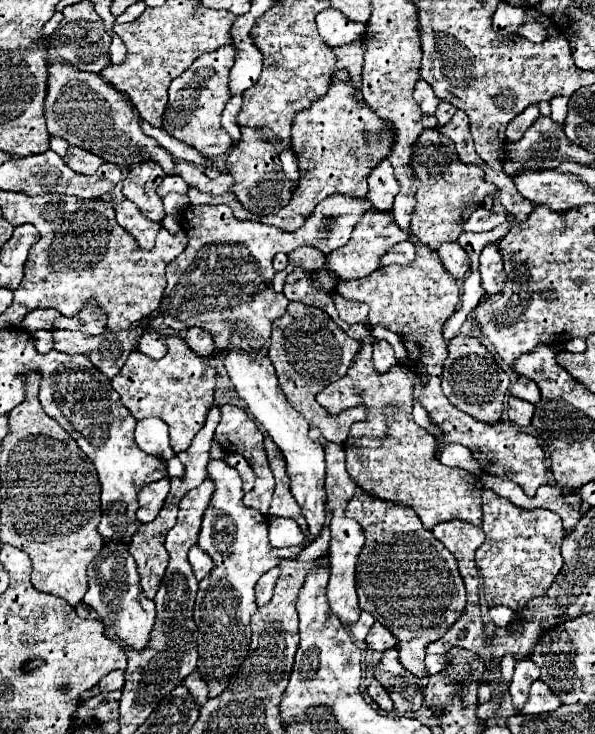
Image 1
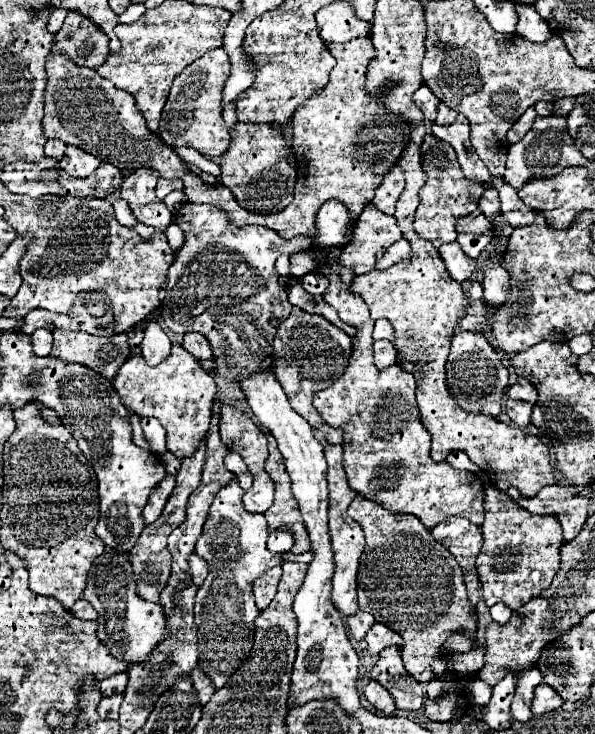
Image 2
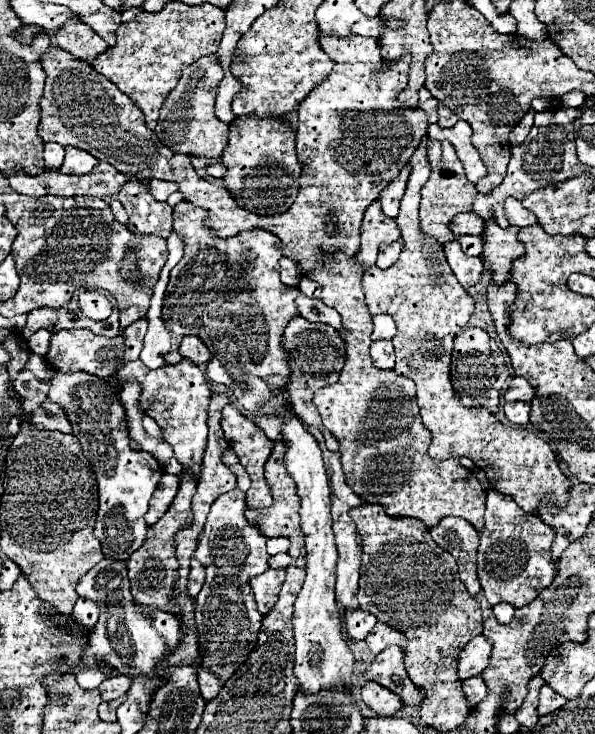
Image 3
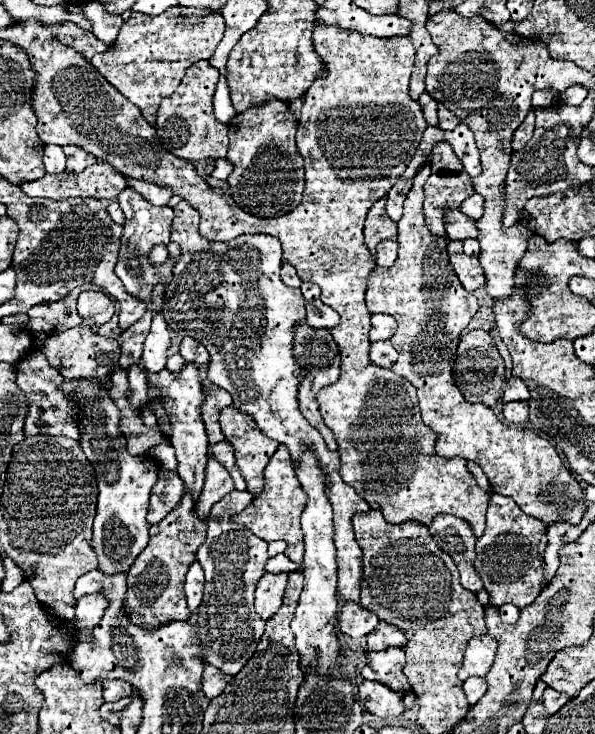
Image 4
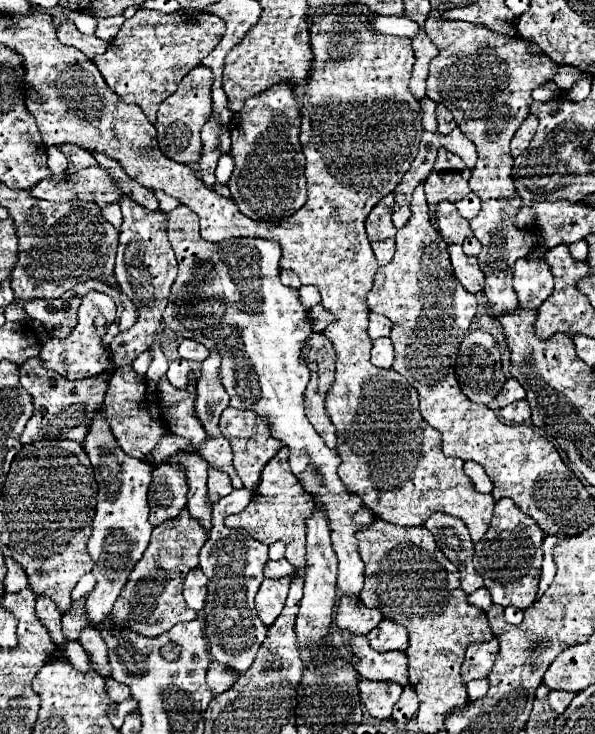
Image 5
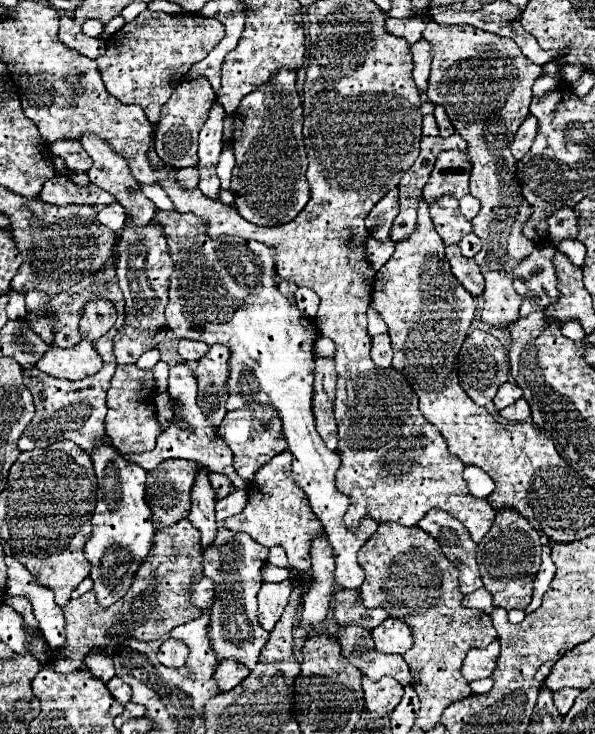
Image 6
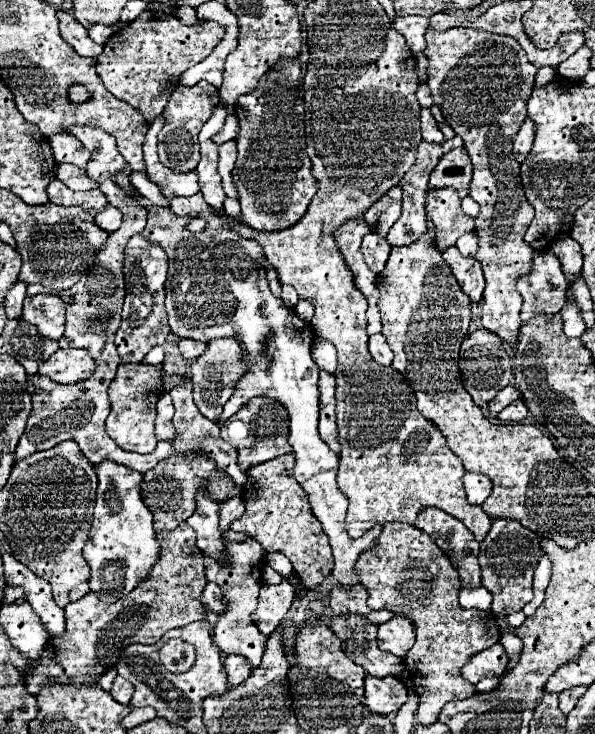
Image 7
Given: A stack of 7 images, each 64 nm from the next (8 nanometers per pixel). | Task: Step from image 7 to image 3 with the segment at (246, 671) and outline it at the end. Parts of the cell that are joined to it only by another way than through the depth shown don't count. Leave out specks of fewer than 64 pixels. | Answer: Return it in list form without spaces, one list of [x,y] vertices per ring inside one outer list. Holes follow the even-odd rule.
[[[198,668],[198,682],[200,682],[200,692],[202,692],[204,700],[216,698],[218,692],[220,692],[220,688],[224,686],[220,682],[220,678],[214,672],[210,672],[208,668]]]

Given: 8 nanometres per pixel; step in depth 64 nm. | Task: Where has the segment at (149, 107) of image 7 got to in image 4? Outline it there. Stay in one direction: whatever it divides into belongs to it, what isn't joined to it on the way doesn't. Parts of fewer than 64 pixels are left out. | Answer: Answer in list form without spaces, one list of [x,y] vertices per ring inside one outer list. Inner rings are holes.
[[[174,6],[158,16],[132,12],[130,20],[122,24],[116,42],[110,44],[104,54],[96,54],[92,64],[122,96],[136,104],[144,118],[154,126],[162,98],[170,96],[178,88],[184,72],[192,64],[212,56],[222,34],[224,18],[206,8]]]

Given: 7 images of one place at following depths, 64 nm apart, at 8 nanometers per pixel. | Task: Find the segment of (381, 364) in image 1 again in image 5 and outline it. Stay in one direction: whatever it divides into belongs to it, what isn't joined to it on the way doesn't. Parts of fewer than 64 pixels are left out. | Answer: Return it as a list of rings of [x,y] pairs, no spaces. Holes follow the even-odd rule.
[[[376,338],[372,346],[372,364],[378,368],[392,368],[394,348],[390,338]]]

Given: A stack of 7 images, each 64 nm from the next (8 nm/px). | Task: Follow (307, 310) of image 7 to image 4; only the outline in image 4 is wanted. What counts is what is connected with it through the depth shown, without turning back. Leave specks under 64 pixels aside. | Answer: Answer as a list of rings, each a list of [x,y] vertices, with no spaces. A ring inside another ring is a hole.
[[[302,282],[300,290],[302,290],[302,296],[306,298],[306,302],[312,302],[312,300],[320,298],[320,288],[316,284],[312,284],[312,282]]]

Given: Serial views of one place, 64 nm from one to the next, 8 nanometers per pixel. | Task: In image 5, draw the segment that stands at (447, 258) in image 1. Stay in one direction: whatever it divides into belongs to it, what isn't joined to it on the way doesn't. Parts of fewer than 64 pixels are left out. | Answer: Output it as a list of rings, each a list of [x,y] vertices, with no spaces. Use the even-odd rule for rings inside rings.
[[[450,244],[448,246],[448,254],[450,254],[450,262],[452,262],[452,268],[454,268],[454,274],[462,282],[462,286],[470,294],[482,292],[482,288],[484,288],[484,274],[482,274],[482,270],[478,266],[478,260],[466,256],[462,252],[460,244]]]

